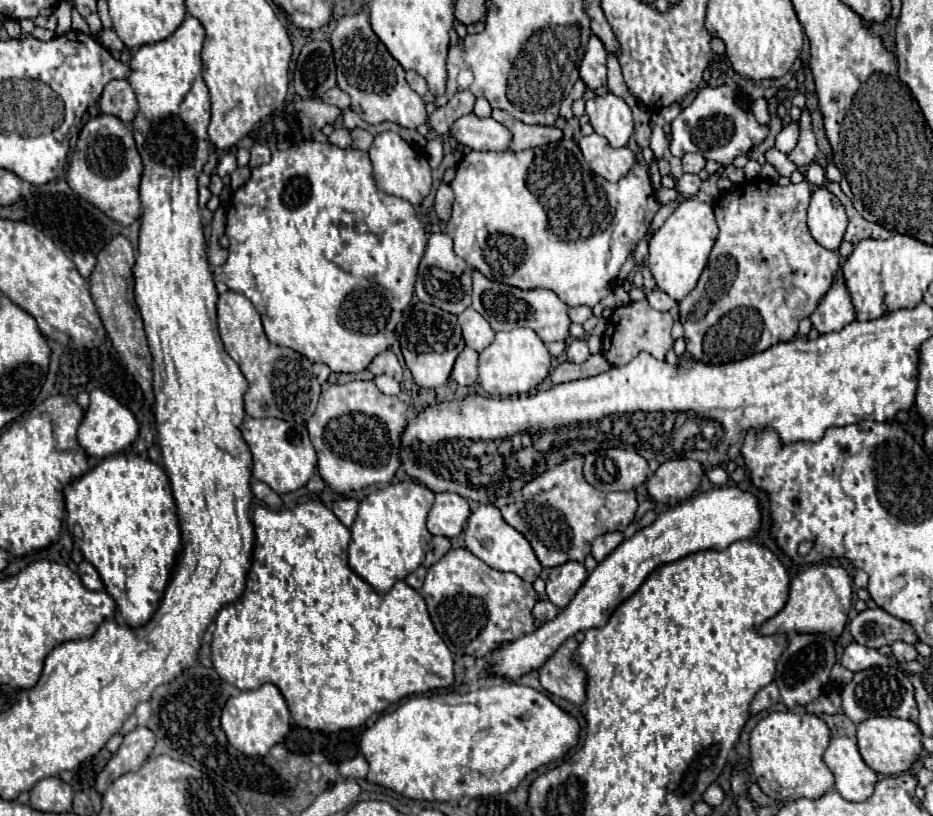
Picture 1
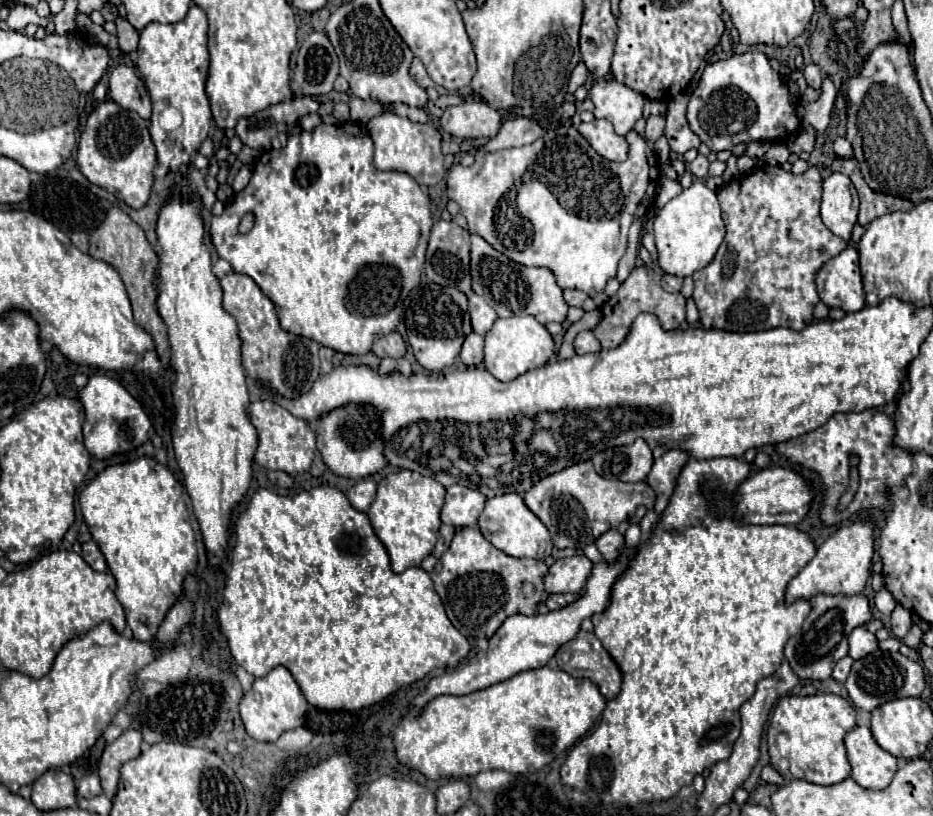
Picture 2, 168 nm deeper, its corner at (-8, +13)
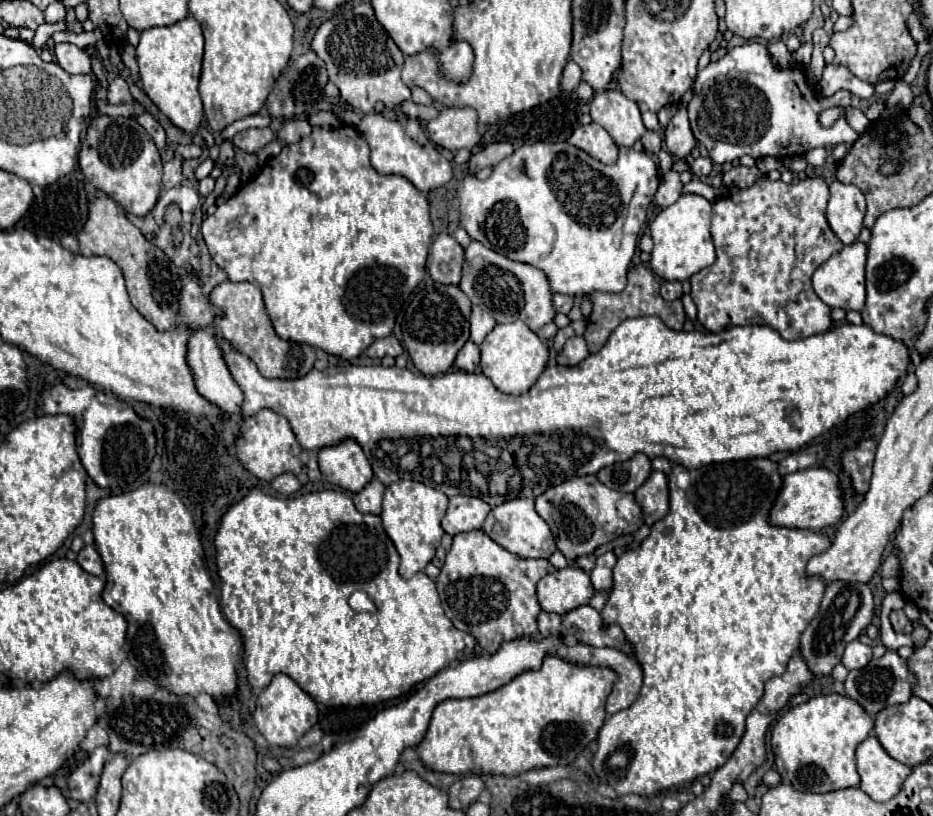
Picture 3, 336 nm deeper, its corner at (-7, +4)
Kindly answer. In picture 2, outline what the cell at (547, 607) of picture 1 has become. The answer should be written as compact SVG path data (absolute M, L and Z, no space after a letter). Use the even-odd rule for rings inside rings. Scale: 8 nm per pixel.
M551 594L549 600L547 600L547 608L549 610L559 610L559 608L565 608L567 604L575 602L579 598L579 594Z

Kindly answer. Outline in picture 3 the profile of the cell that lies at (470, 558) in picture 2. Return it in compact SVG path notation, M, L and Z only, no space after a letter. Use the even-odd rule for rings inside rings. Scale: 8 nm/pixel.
M468 531L454 537L440 577L438 595L456 629L470 633L486 653L494 653L502 641L522 635L538 635L536 619L542 611L536 583L554 571L548 559L520 559L496 545L484 531Z

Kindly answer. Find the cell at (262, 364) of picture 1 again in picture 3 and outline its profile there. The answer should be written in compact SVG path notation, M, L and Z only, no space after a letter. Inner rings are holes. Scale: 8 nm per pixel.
M224 281L216 285L210 293L210 301L224 311L224 317L216 321L216 327L222 331L224 339L242 355L252 359L258 371L268 379L298 379L308 375L314 369L316 349L310 345L300 345L284 341L276 335L268 311L262 301L262 293L252 283L232 283Z

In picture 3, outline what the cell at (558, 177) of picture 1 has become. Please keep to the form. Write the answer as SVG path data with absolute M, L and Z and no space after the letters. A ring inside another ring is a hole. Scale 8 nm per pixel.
M562 141L518 147L510 157L502 159L494 167L492 175L484 181L466 173L456 191L456 197L460 203L460 225L468 231L472 239L488 245L492 251L512 261L528 263L542 269L554 293L590 295L594 291L620 293L624 289L628 265L636 249L630 231L638 231L638 227L646 221L647 209L650 207L648 203L652 202L658 186L658 166L646 151L620 147L618 161L614 165L604 165L578 147L570 145L568 141ZM622 227L626 229L626 237L622 239L620 249L616 237L622 233Z

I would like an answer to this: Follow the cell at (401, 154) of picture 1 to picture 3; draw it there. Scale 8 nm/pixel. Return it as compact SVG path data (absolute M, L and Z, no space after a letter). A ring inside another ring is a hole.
M368 113L368 115L362 117L362 121L358 125L358 131L360 131L360 135L370 145L372 167L378 173L384 173L384 175L402 175L418 191L424 191L424 193L434 191L434 189L438 189L438 187L442 187L442 185L446 185L450 181L450 177L452 177L450 161L440 155L440 151L436 149L434 143L418 145L414 139L410 139L404 133L404 129L402 129L402 125L398 121L390 121L384 115L378 115L378 113Z

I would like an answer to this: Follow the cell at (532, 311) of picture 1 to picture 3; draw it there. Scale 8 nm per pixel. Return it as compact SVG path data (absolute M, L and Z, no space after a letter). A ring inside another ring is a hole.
M472 241L466 247L466 263L462 269L460 289L468 295L472 305L484 307L496 319L496 323L512 323L520 319L526 321L532 331L538 331L546 323L554 321L556 315L548 279L540 269L510 261L478 241Z

